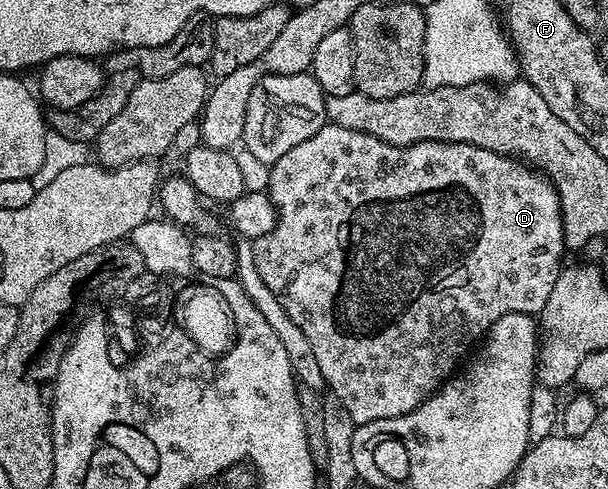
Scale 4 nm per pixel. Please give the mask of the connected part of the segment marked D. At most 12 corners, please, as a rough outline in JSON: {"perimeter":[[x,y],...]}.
{"perimeter":[[325,123],[254,267],[357,426],[566,254],[552,182]]}

